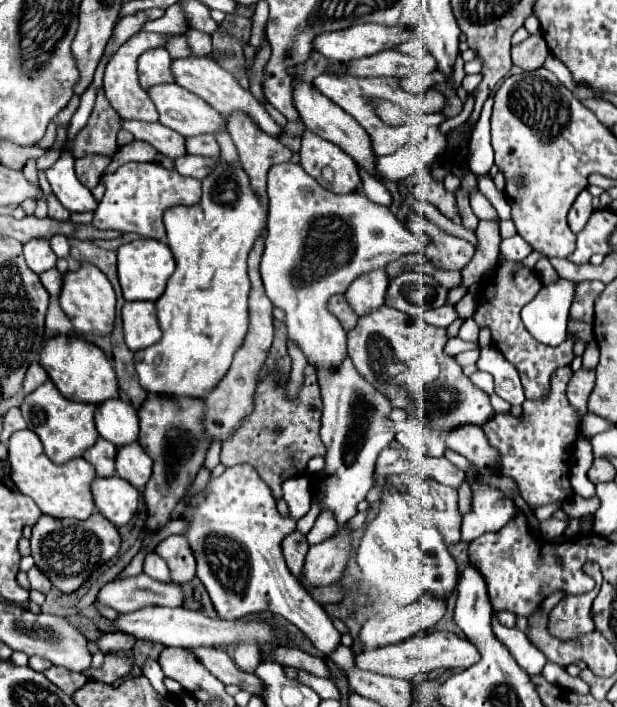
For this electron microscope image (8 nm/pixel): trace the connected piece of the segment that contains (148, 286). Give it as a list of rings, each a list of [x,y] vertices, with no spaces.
[[[136,239],[118,249],[118,277],[126,301],[156,301],[174,273],[174,255],[164,241]]]

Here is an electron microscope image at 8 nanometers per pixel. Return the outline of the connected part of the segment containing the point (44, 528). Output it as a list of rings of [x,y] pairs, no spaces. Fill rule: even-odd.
[[[94,513],[86,521],[56,519],[50,515],[42,515],[32,527],[30,549],[36,567],[50,579],[50,583],[62,593],[72,593],[78,591],[94,571],[98,571],[102,565],[106,565],[118,555],[120,533],[100,513]]]

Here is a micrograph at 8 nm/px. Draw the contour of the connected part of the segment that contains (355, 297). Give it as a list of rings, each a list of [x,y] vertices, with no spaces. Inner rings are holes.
[[[378,267],[354,279],[346,291],[346,299],[354,307],[356,315],[362,317],[366,315],[366,311],[372,311],[374,307],[380,307],[384,303],[386,289],[388,289],[388,275],[384,267]]]

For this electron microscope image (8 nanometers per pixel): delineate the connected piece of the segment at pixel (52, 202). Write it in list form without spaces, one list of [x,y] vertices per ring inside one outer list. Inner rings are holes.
[[[52,195],[52,197],[48,199],[48,217],[54,219],[54,221],[64,223],[64,221],[70,217],[70,211]]]

